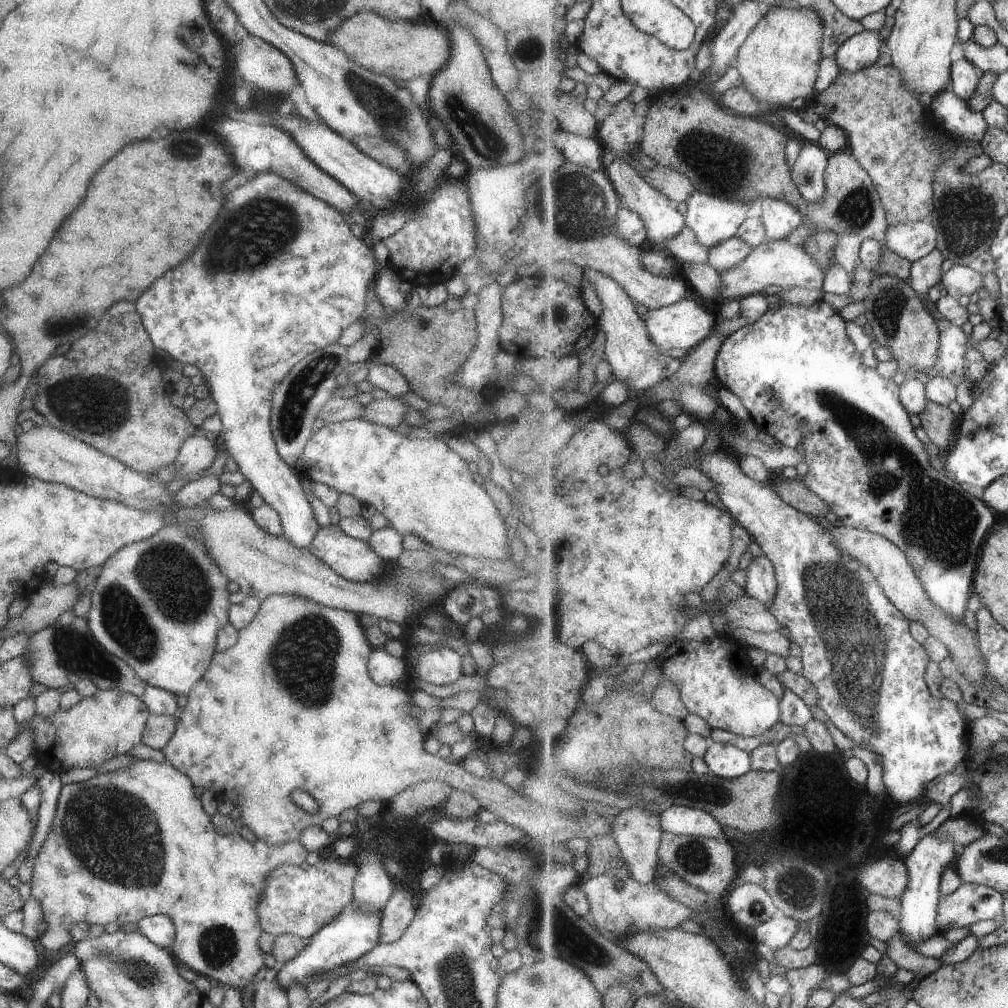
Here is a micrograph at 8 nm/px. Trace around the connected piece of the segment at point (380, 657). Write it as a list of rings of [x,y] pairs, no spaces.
[[[372,648],[366,662],[366,669],[376,685],[392,685],[403,676],[407,670],[407,663],[406,660],[388,655],[382,648]]]

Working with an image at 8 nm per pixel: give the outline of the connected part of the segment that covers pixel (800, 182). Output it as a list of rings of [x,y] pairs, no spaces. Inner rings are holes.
[[[817,142],[806,143],[801,156],[792,166],[793,180],[809,203],[821,200],[826,193],[826,168],[830,155]]]

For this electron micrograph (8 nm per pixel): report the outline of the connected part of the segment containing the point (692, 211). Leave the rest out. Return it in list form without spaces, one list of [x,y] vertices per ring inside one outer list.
[[[697,190],[686,204],[686,226],[693,229],[693,232],[697,235],[697,240],[703,246],[711,248],[737,235],[743,221],[757,213],[759,204],[759,202],[745,202]]]

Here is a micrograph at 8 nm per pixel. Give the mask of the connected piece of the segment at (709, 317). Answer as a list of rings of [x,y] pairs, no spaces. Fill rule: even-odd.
[[[685,298],[672,305],[660,309],[648,310],[645,317],[650,337],[660,350],[671,350],[671,348],[696,349],[711,333],[719,323],[719,314],[711,312],[707,306],[699,304],[693,298]]]

